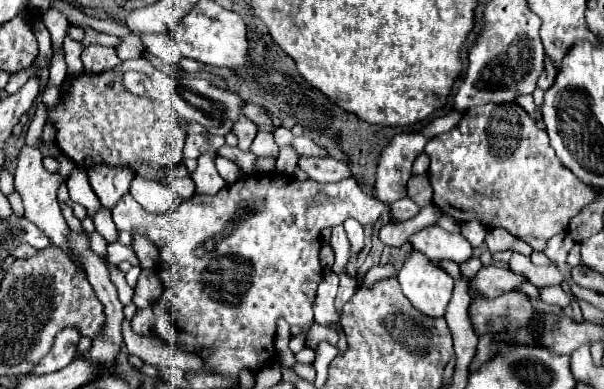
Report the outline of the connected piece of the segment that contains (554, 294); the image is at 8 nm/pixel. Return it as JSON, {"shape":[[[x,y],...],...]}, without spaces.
{"shape":[[[545,286],[545,288],[539,288],[539,298],[547,304],[557,304],[561,308],[569,306],[571,304],[571,296],[561,288],[561,286]]]}

